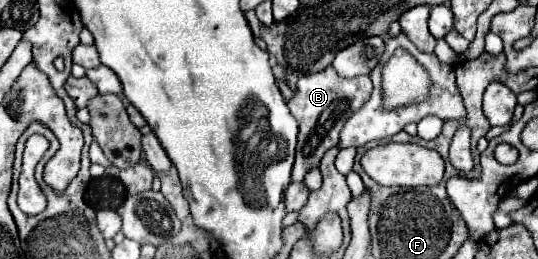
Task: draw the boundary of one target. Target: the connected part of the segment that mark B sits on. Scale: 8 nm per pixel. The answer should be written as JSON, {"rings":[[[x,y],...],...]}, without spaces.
{"rings":[[[329,66],[317,74],[311,76],[301,76],[297,82],[297,92],[295,96],[287,102],[291,114],[295,116],[295,120],[299,122],[299,142],[297,142],[297,156],[295,156],[295,164],[293,164],[293,174],[291,180],[293,182],[303,182],[305,174],[311,168],[317,168],[323,154],[339,144],[339,132],[343,128],[343,124],[347,122],[347,118],[357,112],[363,102],[367,102],[367,98],[371,96],[373,84],[369,76],[363,78],[339,78],[335,74],[335,70]]]}

